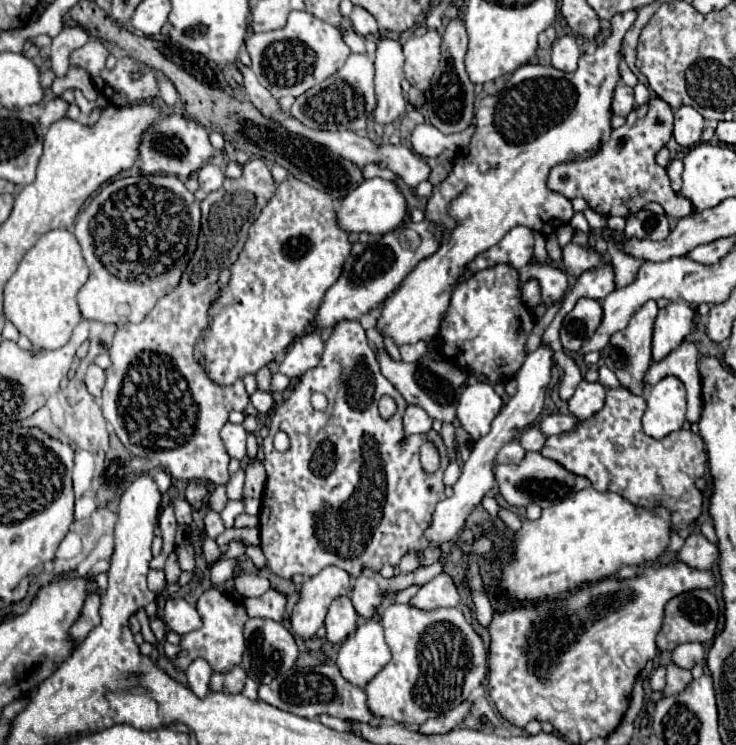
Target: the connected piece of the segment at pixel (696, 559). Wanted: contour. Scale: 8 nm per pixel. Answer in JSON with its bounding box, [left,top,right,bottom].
[678,533,718,571]

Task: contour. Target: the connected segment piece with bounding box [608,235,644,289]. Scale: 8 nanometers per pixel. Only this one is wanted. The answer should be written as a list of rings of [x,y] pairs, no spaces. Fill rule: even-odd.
[[[612,235],[608,239],[610,239],[608,241],[608,255],[610,255],[612,267],[616,271],[616,289],[628,287],[636,279],[638,269],[644,263],[644,259],[632,259],[632,255],[624,255],[622,251],[616,251]]]

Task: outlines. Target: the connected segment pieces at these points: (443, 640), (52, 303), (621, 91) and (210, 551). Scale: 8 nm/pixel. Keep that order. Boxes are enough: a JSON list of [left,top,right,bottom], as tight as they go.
[[366,605,488,723],[4,229,88,349],[612,83,634,117],[202,535,220,563]]

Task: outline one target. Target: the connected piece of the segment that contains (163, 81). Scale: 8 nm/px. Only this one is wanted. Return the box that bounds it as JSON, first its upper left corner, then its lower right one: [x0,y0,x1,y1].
[156,77,178,107]

